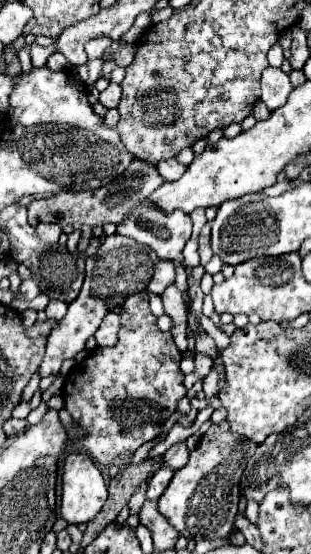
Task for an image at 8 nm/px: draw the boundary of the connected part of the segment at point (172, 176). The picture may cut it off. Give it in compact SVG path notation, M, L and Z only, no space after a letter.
M176 159L160 161L156 167L158 167L158 173L164 177L164 181L176 181L176 179L180 179L182 173L186 171L186 167L180 165Z

